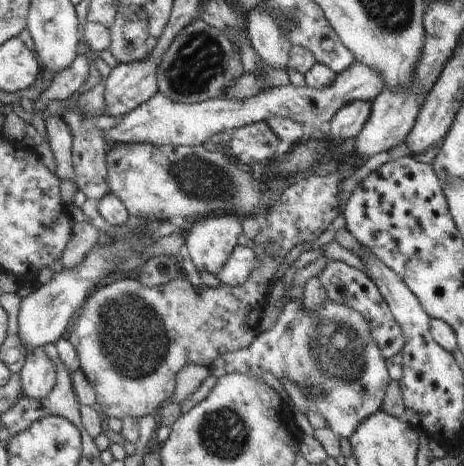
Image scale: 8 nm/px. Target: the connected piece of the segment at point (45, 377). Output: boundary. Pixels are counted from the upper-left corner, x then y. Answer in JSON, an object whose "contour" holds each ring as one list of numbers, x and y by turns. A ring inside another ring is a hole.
{"contour":[[42,347,31,350,20,376,21,395,32,400,42,400,55,386,56,368]]}

